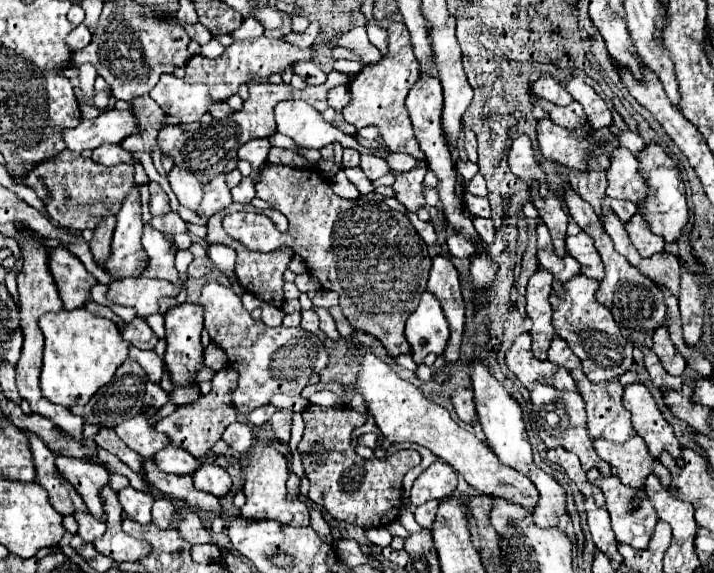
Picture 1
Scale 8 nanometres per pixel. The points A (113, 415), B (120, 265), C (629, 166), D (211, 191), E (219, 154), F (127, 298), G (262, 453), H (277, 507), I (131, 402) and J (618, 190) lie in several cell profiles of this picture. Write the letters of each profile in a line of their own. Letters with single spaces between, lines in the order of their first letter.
A I
B
C J
D
E
F
G H

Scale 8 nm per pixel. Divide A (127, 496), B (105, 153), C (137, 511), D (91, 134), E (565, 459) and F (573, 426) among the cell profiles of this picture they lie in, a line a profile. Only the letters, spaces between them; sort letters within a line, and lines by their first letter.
A C
B
D
E
F

